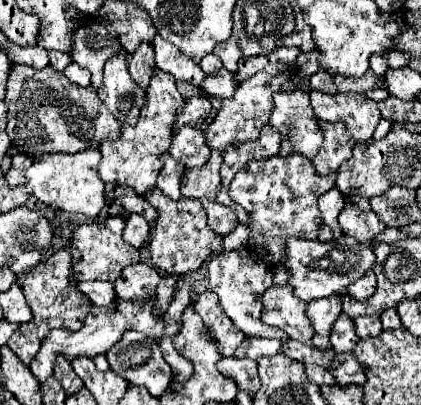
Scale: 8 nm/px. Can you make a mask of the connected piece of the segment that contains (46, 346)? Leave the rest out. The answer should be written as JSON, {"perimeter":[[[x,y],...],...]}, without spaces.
{"perimeter":[[[163,277],[159,287],[157,287],[157,299],[151,301],[151,303],[143,303],[139,305],[139,301],[123,301],[123,299],[115,299],[111,305],[107,307],[93,307],[85,319],[85,325],[79,329],[79,331],[69,331],[69,329],[53,329],[45,339],[43,339],[43,345],[41,345],[41,351],[37,353],[37,357],[33,359],[33,363],[29,365],[31,373],[37,377],[39,383],[43,383],[43,379],[51,377],[53,375],[53,365],[55,365],[55,357],[57,355],[63,355],[67,357],[69,361],[79,357],[79,355],[85,355],[85,357],[95,357],[99,353],[107,353],[109,347],[113,347],[121,335],[125,331],[139,331],[139,333],[145,333],[149,335],[151,339],[161,339],[163,335],[163,319],[161,315],[165,313],[165,309],[169,307],[171,299],[173,299],[173,287],[175,287],[177,279],[173,277]]]}

